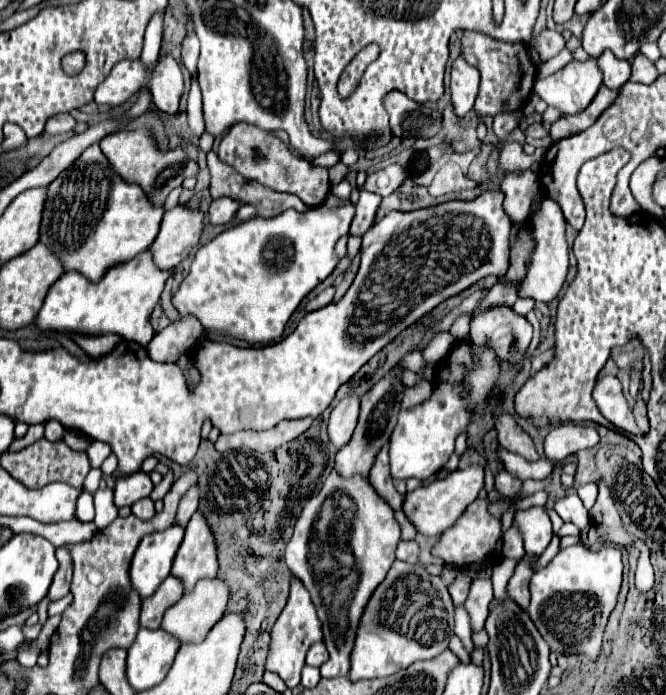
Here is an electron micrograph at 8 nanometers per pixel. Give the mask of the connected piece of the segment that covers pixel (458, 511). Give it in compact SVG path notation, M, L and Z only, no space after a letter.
M468 465L466 469L454 471L446 479L432 481L426 487L418 487L416 491L406 493L402 511L404 511L406 519L416 527L416 533L420 533L424 537L436 537L458 521L458 517L464 513L464 509L478 497L482 487L484 487L484 469L480 465Z

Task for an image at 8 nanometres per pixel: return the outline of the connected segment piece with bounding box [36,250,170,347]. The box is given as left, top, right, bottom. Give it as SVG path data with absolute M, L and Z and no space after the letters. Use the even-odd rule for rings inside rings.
M144 251L132 257L132 261L114 265L104 273L98 283L88 281L82 273L66 271L48 291L44 305L36 317L42 331L64 331L64 333L92 333L104 335L114 333L126 341L134 341L146 347L152 339L150 315L160 301L162 289L170 277L170 271L158 269L152 261L152 253Z

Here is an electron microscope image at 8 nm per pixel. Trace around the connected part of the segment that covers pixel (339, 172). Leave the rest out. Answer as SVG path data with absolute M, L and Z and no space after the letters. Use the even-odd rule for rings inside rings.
M338 162L332 166L328 172L331 185L337 185L346 178L347 174L349 173L349 168L342 162Z

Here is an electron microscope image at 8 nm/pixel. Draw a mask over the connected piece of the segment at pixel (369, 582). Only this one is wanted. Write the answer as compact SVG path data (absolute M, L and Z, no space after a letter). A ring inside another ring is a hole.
M332 469L320 493L304 505L294 525L294 535L286 545L286 565L308 589L322 623L322 641L330 653L330 659L320 667L322 677L348 675L350 653L364 605L394 563L398 541L400 525L392 507L362 475L342 479L336 469Z

